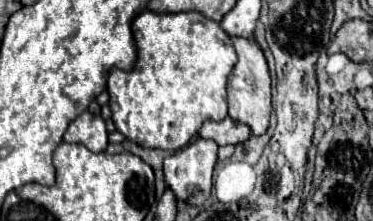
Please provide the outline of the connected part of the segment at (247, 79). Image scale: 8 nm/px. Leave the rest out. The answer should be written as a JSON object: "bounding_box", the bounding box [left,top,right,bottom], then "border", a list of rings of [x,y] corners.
{"bounding_box":[228,37,270,135],"border":[[[234,37],[234,49],[238,53],[238,63],[234,65],[228,81],[228,117],[250,127],[252,135],[264,135],[270,119],[270,75],[264,53],[254,39]]]}

